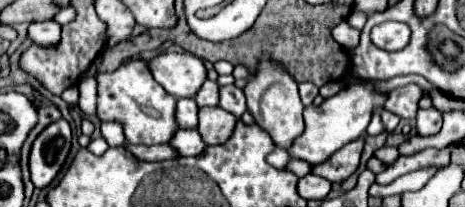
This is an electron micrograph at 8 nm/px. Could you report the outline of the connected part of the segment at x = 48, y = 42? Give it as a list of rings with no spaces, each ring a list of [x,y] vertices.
[[[56,21],[30,23],[28,39],[42,49],[52,49],[60,43],[60,25]]]

